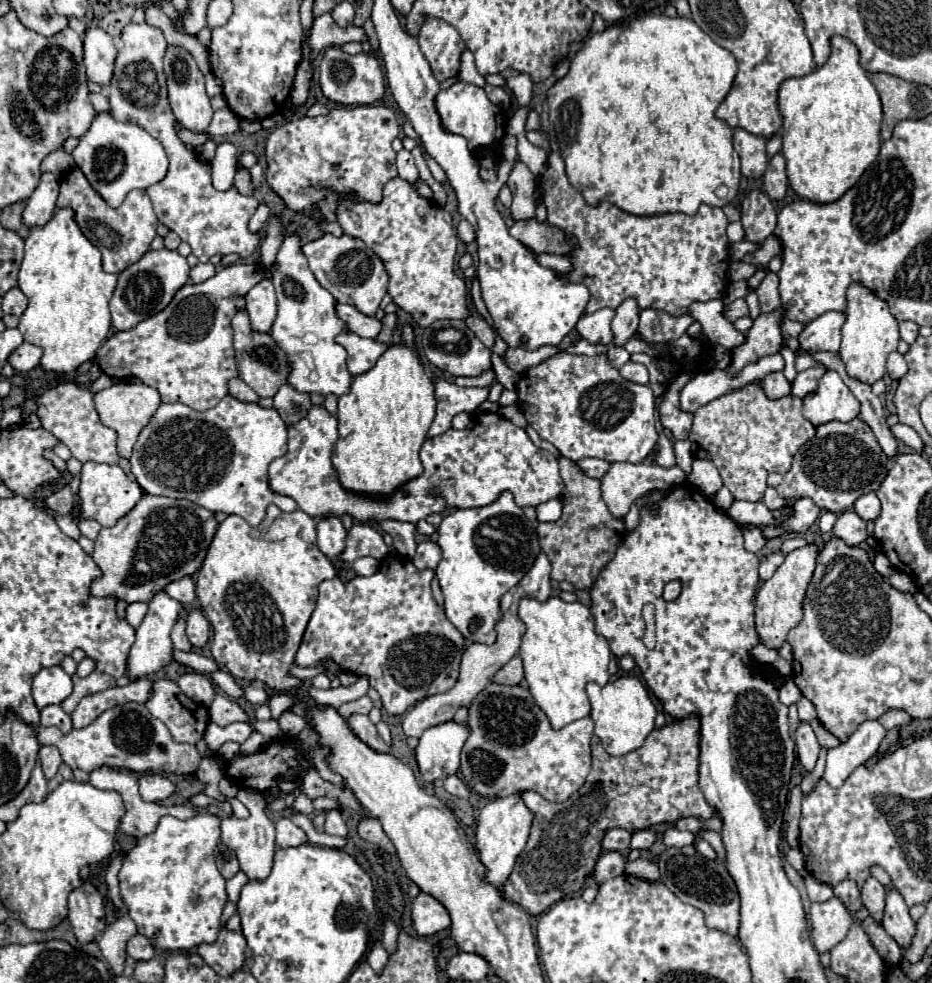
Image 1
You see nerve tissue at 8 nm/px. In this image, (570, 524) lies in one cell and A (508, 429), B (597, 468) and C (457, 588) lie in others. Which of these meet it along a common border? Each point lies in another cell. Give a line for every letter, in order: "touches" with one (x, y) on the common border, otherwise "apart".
A: touches (560, 475)
B: touches (585, 473)
C: touches (538, 538)

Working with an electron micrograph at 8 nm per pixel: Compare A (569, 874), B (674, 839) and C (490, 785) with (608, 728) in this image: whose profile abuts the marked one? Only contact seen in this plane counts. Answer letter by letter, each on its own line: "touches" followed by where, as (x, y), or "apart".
A: touches (622, 754)
B: apart
C: touches (593, 724)

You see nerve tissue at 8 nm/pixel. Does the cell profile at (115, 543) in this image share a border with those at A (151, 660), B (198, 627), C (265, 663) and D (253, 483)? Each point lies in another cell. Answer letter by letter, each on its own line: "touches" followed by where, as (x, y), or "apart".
A: touches (154, 594)
B: apart
C: touches (207, 549)
D: touches (182, 498)

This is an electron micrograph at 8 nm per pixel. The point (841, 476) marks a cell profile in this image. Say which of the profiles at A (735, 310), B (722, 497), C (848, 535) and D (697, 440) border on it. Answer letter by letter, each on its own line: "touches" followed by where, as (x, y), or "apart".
A: apart
B: apart
C: touches (844, 510)
D: touches (792, 460)

